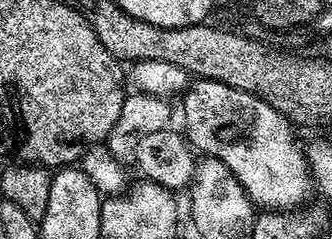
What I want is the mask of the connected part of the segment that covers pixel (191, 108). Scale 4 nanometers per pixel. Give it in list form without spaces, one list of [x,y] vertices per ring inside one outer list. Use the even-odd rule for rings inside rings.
[[[191,80],[180,100],[184,119],[182,129],[189,144],[203,156],[218,158],[226,167],[232,165],[231,173],[246,190],[254,205],[262,209],[289,210],[297,208],[302,203],[300,201],[308,185],[310,189],[310,174],[303,150],[299,150],[294,143],[291,129],[293,126],[289,118],[282,116],[272,105],[253,93],[240,91],[218,80]],[[250,138],[254,140],[254,145],[242,145],[242,141]]]

